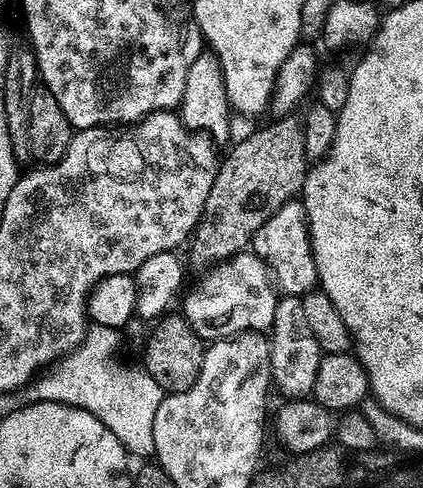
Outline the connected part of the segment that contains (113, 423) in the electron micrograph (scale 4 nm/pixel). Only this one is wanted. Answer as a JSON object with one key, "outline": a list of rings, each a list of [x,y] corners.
{"outline":[[[109,326],[87,327],[84,341],[64,355],[51,368],[45,369],[31,384],[23,387],[23,401],[57,402],[63,406],[77,406],[94,415],[123,444],[129,455],[148,460],[156,453],[154,448],[154,416],[158,404],[166,397],[165,391],[150,376],[143,365],[127,366],[120,359],[120,330]]]}

